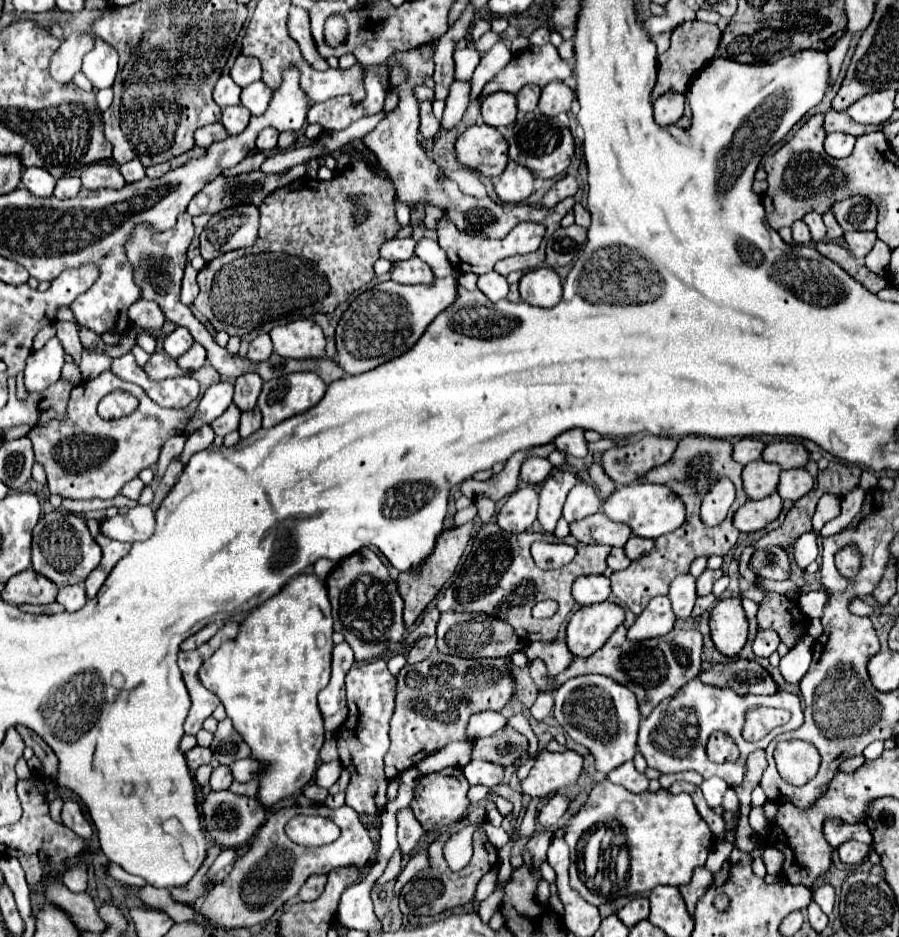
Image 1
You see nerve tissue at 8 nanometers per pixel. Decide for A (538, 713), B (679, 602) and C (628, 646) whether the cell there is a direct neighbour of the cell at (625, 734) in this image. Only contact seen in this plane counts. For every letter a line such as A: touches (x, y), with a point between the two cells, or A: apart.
A: touches (553, 702)
B: apart
C: touches (618, 682)

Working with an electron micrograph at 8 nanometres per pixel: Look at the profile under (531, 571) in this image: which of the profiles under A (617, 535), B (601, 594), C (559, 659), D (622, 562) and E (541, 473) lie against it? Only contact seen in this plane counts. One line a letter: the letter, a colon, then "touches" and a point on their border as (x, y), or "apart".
A: touches (592, 543)
B: touches (586, 575)
C: touches (539, 641)
D: touches (607, 556)
E: apart

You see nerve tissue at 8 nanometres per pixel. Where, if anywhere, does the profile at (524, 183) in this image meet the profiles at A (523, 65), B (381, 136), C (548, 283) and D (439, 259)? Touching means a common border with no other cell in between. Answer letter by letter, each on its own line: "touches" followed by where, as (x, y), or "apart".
A: apart
B: touches (514, 204)
C: apart
D: apart

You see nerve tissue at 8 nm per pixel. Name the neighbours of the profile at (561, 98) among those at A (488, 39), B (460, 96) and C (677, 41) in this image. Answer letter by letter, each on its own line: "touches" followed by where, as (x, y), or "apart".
A: apart
B: apart
C: apart

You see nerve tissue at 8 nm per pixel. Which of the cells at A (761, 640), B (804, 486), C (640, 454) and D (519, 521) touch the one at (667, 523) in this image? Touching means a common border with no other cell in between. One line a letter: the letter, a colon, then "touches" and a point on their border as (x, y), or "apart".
A: apart
B: apart
C: touches (627, 484)
D: apart

